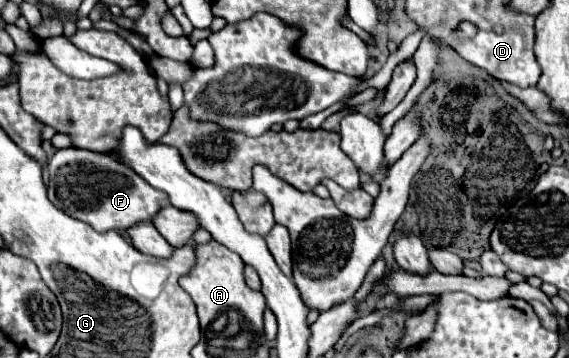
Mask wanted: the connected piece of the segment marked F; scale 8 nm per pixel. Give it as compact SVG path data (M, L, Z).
M75 147L59 149L47 165L49 199L67 215L91 225L95 231L121 231L141 221L151 221L153 215L167 203L165 193L155 193L145 179L131 167L107 153L95 153Z

